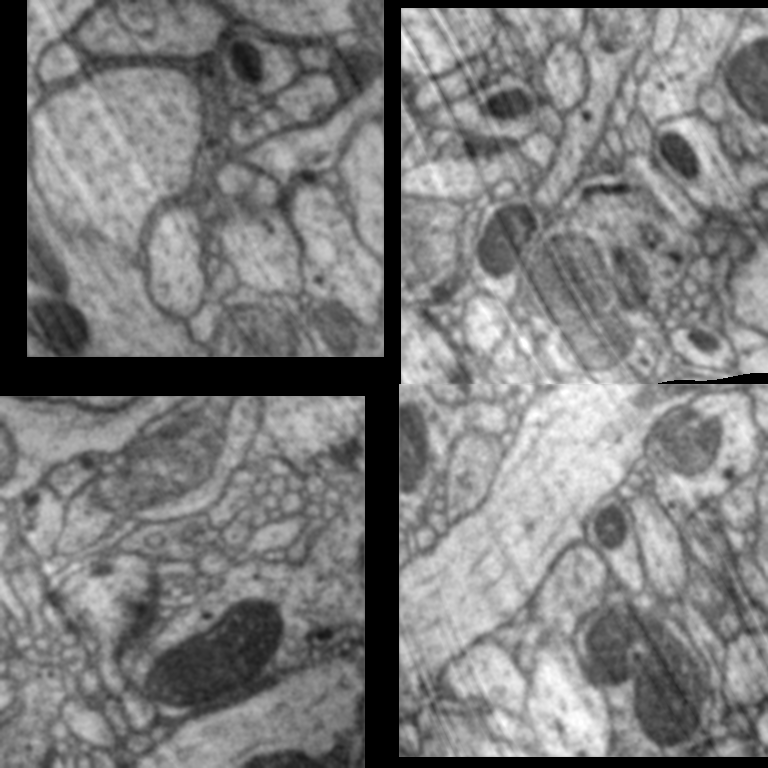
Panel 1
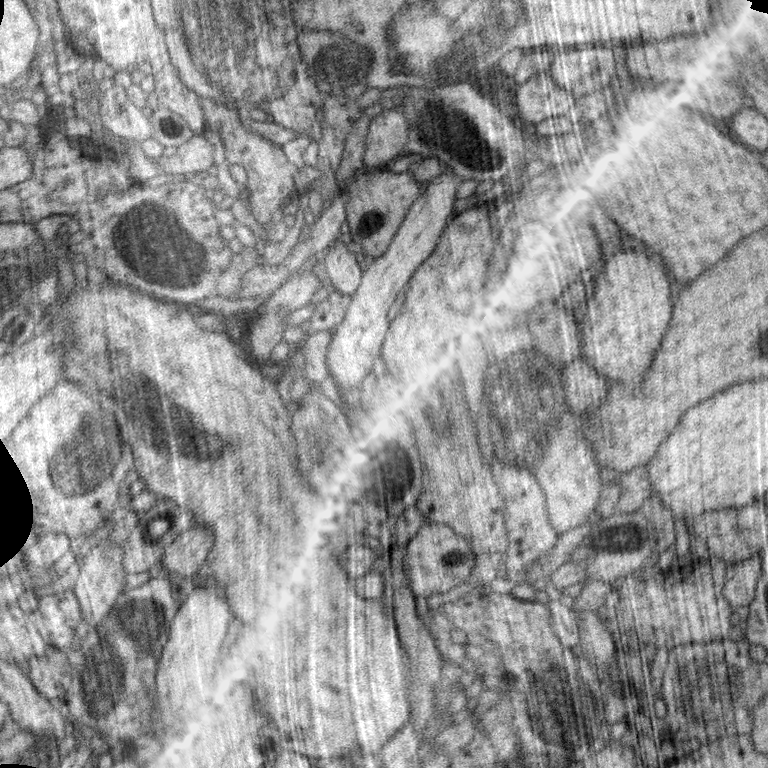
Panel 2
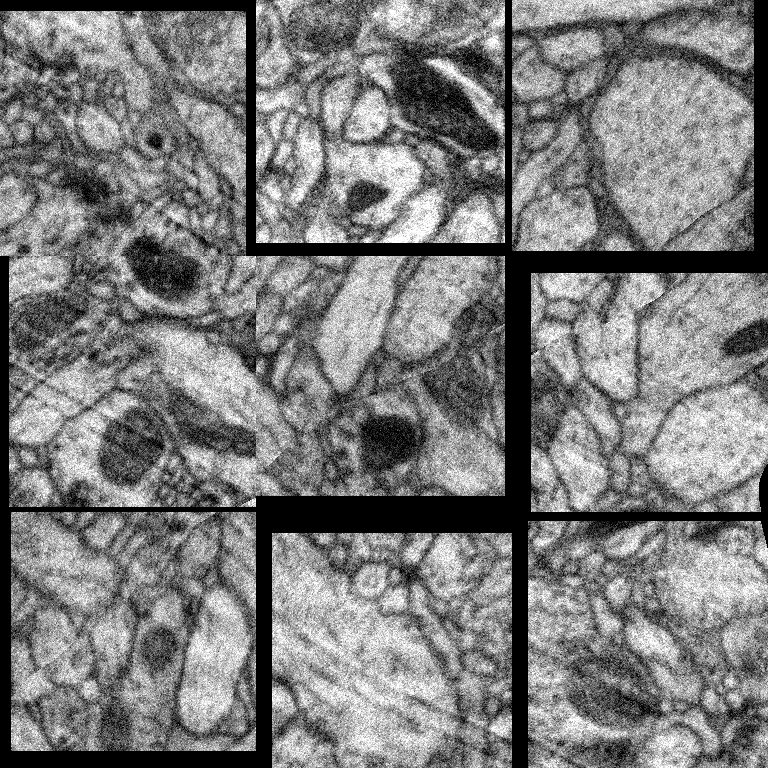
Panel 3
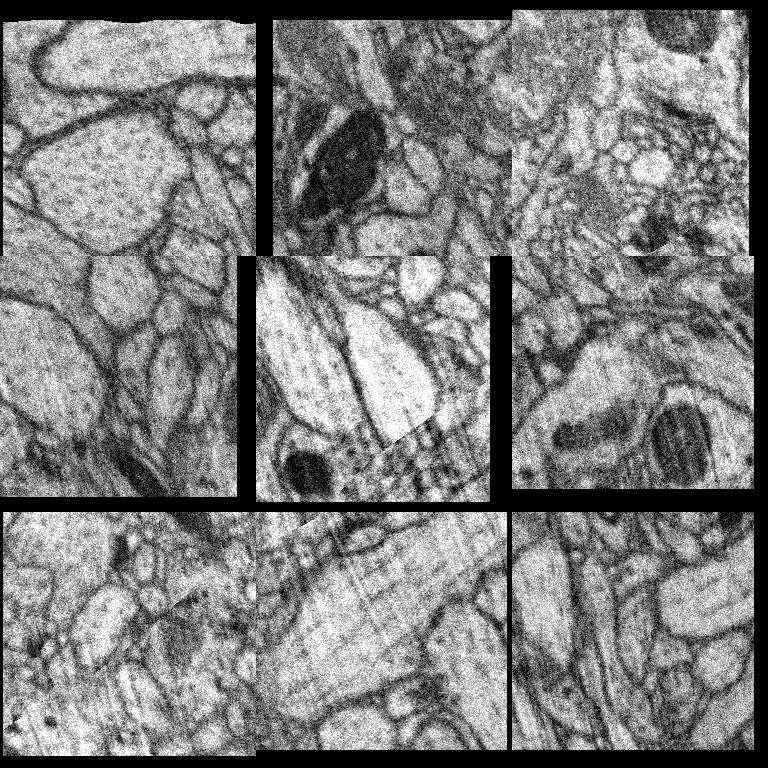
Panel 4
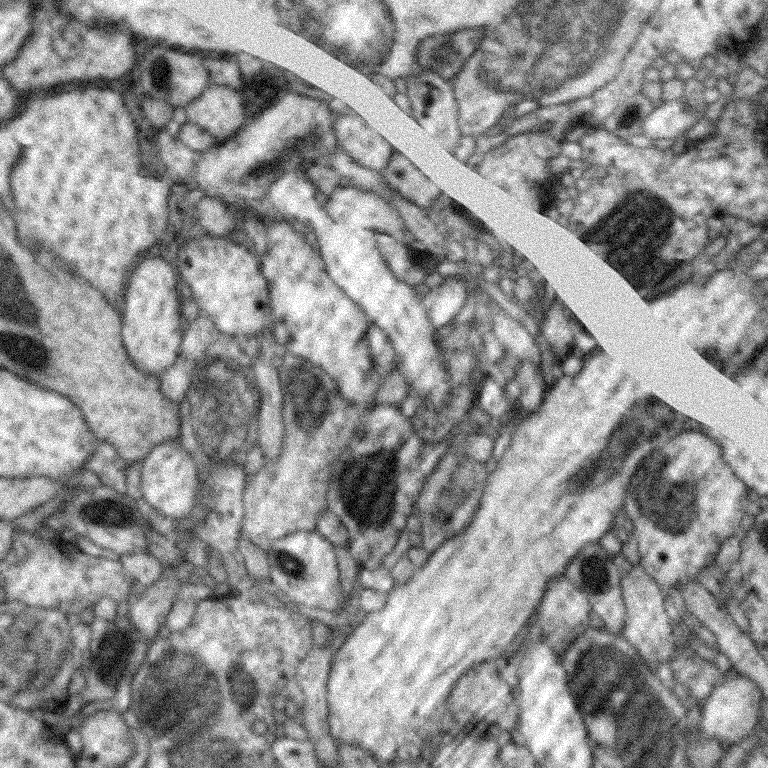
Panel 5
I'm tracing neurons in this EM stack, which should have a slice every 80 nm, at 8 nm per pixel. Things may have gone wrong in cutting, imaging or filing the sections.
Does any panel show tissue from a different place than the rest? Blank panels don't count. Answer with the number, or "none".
none

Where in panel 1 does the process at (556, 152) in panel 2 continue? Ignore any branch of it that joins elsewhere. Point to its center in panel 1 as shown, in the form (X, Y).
(245, 129)

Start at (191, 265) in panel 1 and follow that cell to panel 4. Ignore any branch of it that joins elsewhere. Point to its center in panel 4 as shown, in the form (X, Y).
(127, 282)

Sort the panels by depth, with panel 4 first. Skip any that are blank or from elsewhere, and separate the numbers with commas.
4, 3, 2, 5, 1

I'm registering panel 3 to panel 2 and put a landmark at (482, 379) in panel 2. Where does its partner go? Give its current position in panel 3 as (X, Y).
(485, 343)

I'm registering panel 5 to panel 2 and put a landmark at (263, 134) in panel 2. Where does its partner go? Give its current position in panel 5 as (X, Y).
(518, 128)

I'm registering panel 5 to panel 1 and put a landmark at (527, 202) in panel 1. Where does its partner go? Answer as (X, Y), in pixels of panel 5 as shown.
(134, 615)

